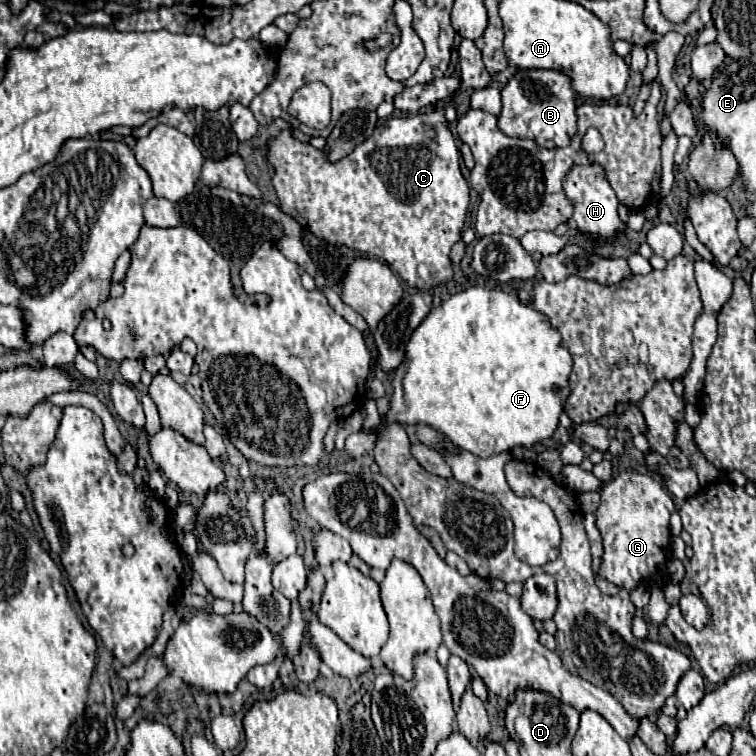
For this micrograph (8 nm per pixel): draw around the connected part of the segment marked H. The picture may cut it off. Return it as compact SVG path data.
M590 163L590 165L578 165L574 167L564 181L564 191L574 203L574 215L570 217L568 225L572 229L578 229L582 233L588 233L594 241L606 241L608 237L614 237L616 233L624 231L624 225L618 217L618 197L610 189L606 175L602 167Z

